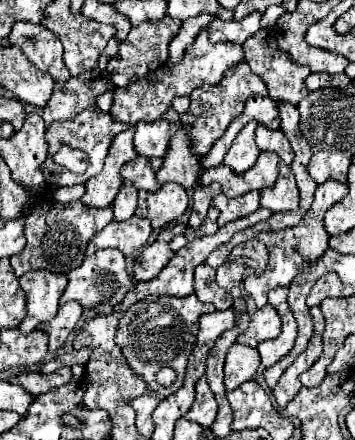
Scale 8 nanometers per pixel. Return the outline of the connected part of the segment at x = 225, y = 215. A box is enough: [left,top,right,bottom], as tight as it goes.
[212,190,260,228]

